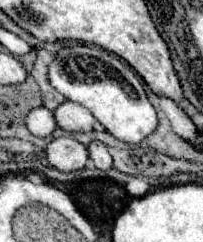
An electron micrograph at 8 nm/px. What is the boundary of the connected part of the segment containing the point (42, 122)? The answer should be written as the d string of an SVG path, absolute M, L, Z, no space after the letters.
M45 106L35 108L29 116L27 116L27 128L29 132L33 132L35 136L49 136L55 130L57 122L51 110L47 110Z

